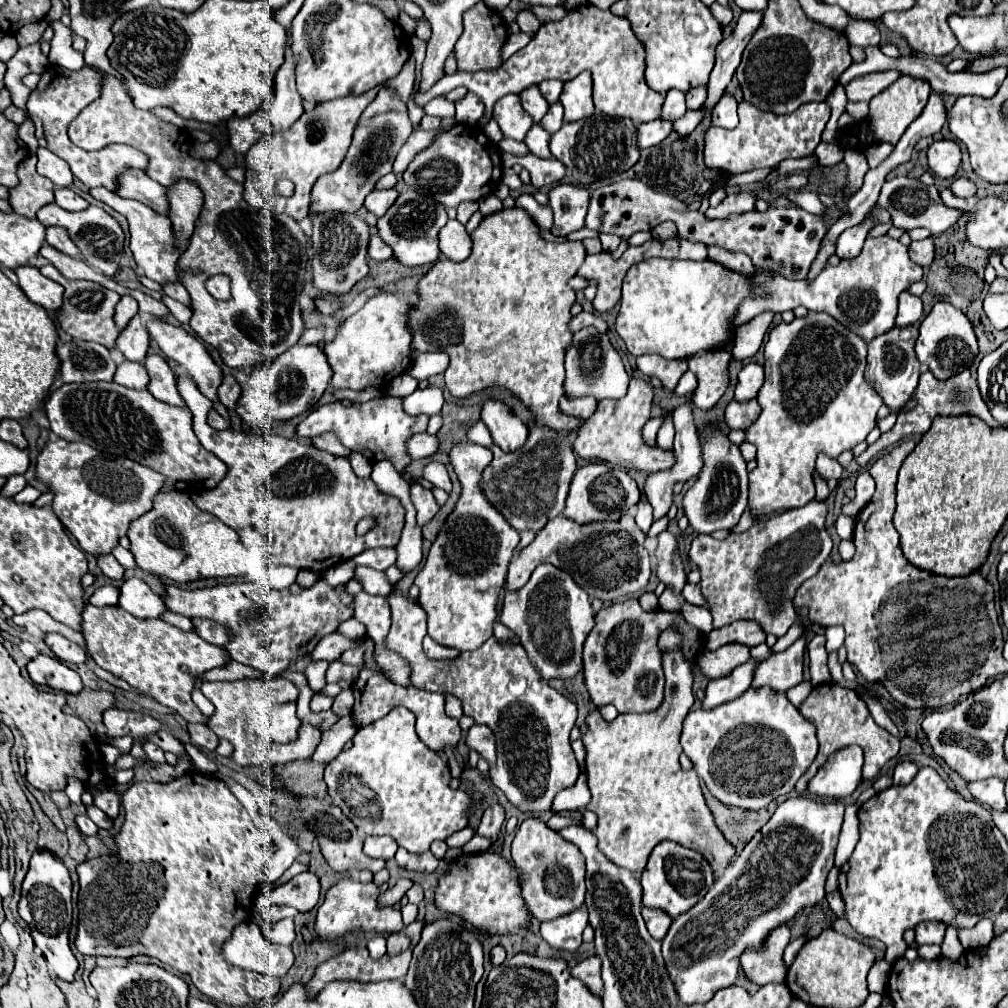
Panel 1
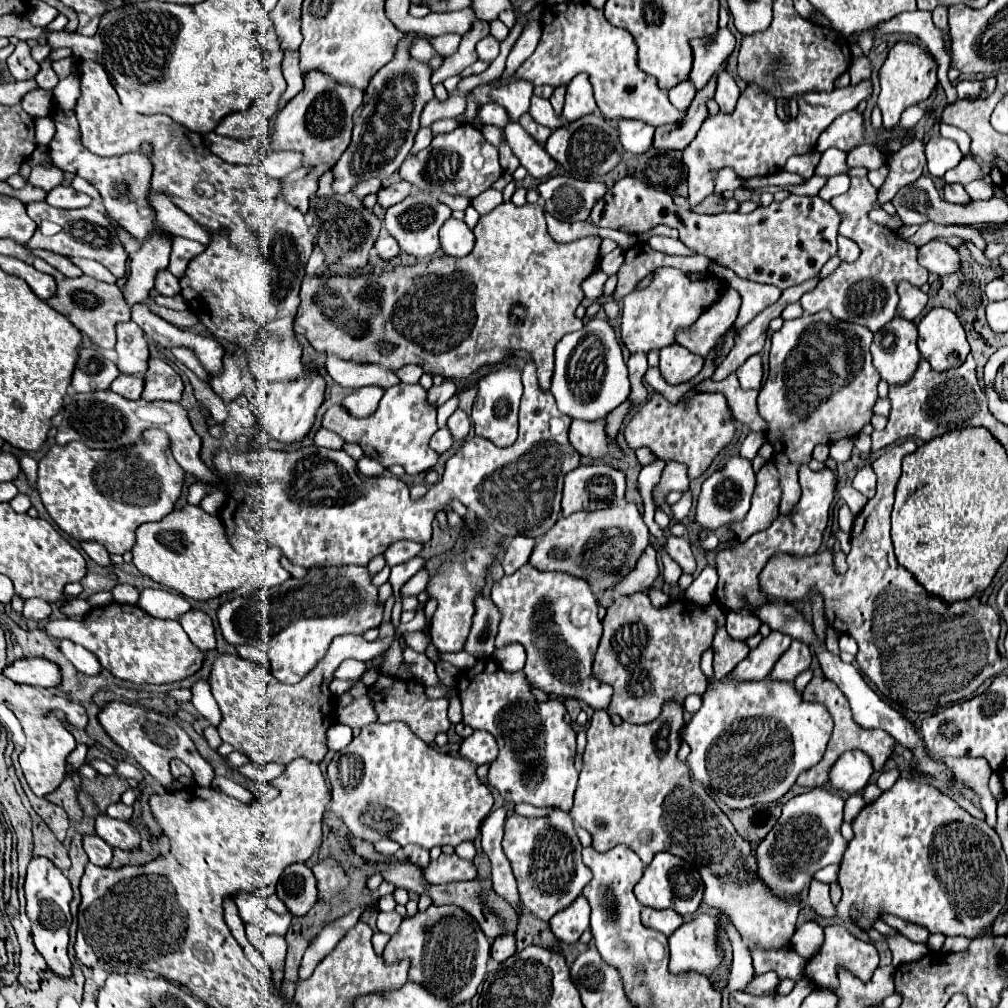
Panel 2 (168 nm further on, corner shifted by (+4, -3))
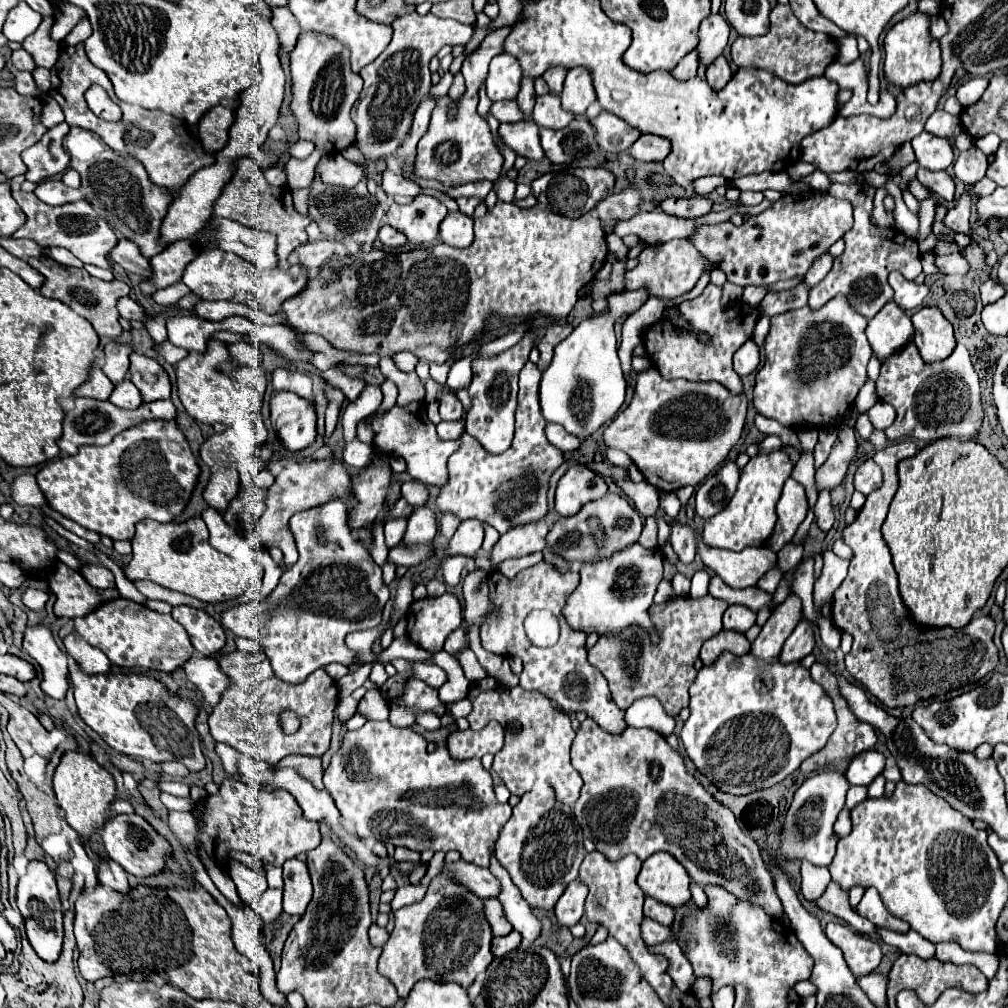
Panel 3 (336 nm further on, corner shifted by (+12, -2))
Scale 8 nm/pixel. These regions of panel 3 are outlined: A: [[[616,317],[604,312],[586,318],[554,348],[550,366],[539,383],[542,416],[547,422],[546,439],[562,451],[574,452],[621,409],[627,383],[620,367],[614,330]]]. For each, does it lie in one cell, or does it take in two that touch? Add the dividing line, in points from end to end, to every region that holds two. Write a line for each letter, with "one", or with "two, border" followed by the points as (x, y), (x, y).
A: two, border (547, 422), (559, 423), (581, 443)

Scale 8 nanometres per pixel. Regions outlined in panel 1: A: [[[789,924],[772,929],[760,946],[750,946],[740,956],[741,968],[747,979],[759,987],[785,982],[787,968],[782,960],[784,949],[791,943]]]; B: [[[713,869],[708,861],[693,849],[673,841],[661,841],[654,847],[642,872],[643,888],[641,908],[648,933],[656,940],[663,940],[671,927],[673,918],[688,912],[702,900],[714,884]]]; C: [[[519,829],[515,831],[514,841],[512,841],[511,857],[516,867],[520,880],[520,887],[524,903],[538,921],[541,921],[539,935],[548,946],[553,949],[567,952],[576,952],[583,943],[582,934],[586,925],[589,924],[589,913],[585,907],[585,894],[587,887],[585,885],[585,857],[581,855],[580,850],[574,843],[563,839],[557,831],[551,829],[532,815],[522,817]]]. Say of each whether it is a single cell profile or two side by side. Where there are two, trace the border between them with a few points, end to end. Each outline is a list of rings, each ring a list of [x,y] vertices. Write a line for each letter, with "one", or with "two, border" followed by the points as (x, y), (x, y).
A: one
B: two, border (643, 906), (659, 908), (672, 918)
C: two, border (583, 905), (562, 914), (542, 922)

